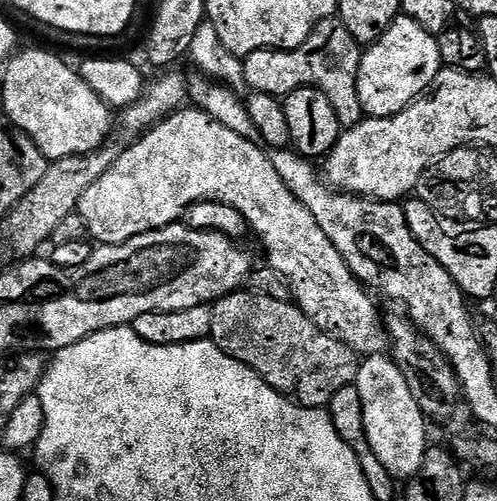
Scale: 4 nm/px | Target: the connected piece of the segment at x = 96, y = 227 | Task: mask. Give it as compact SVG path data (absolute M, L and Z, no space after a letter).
M177 109L132 143L129 149L127 146L112 164L110 171L106 171L106 175L102 175L102 179L97 179L92 186L86 187L78 211L82 219L86 219L88 237L100 245L121 245L143 233L177 224L187 214L188 208L199 201L225 201L230 207L242 211L248 220L249 230L260 236L268 252L267 264L288 280L295 304L316 326L349 345L358 355L387 354L390 342L386 321L383 316L380 318L372 302L373 294L360 284L338 247L334 247L334 243L326 239L326 231L318 227L318 219L314 219L314 215L310 215L310 211L306 211L303 203L292 194L290 187L286 187L271 156L263 151L257 142L248 141L242 135L230 131L230 127L224 127L201 109Z

